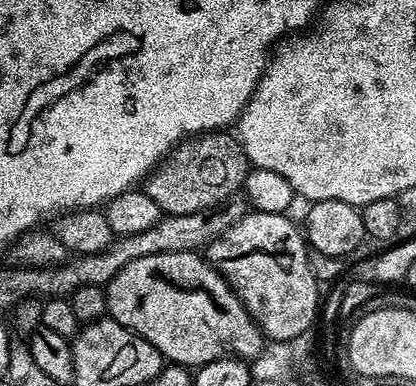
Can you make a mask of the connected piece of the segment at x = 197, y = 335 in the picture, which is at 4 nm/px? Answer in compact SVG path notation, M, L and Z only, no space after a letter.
M157 253L132 259L105 286L106 311L109 320L131 329L152 347L161 351L167 362L183 367L201 367L220 360L221 357L253 359L264 353L264 334L258 322L250 316L242 300L230 288L205 256L193 253Z

